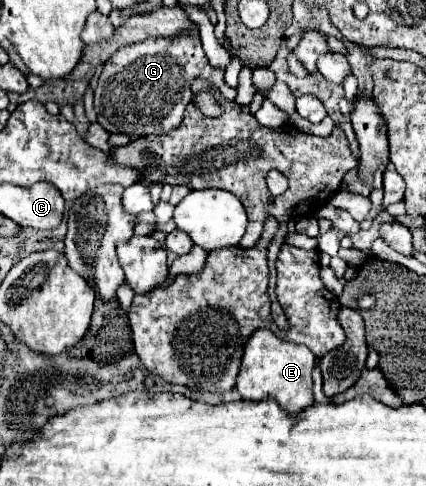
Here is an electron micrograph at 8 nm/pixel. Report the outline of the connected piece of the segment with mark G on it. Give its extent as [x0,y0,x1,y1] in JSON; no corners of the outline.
[94,28,236,138]

